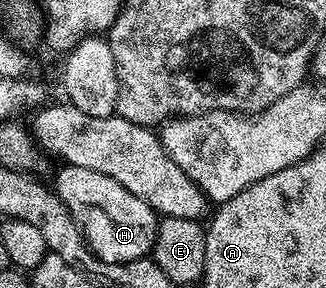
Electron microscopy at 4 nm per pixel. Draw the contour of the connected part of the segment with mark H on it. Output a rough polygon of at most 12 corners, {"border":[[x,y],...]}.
{"border":[[60,167],[55,193],[102,262],[149,258],[159,215],[119,180]]}

